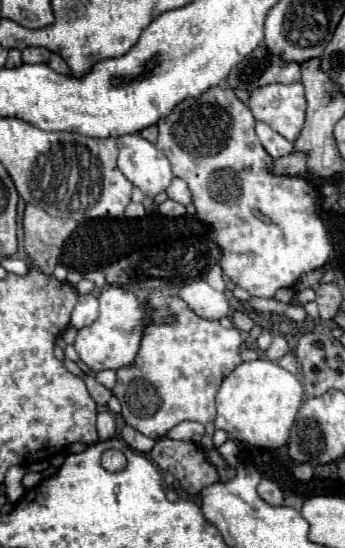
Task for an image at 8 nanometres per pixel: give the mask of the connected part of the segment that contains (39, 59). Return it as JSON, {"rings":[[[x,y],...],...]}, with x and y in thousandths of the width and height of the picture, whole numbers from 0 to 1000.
{"rings":[[[78,86],[67,89],[67,115],[136,115],[148,93],[130,86]]]}

